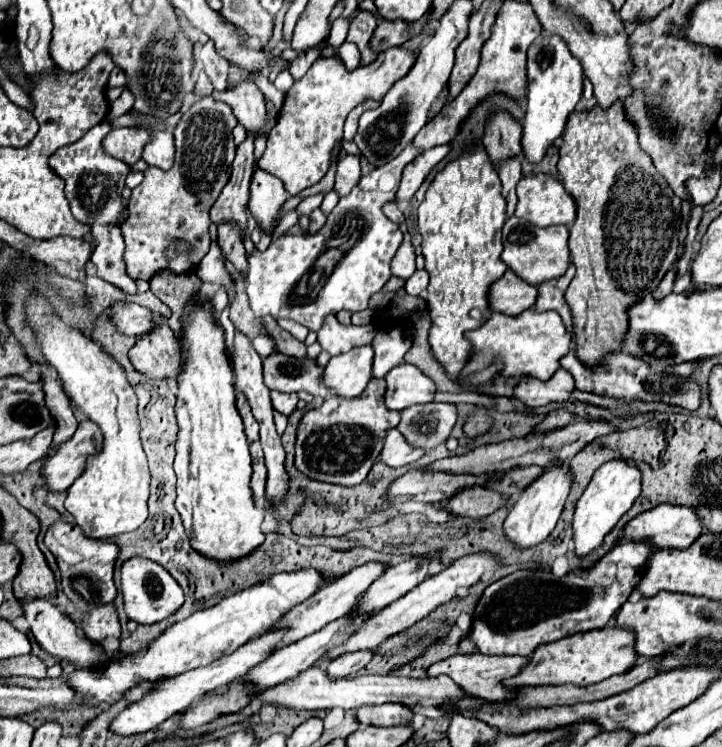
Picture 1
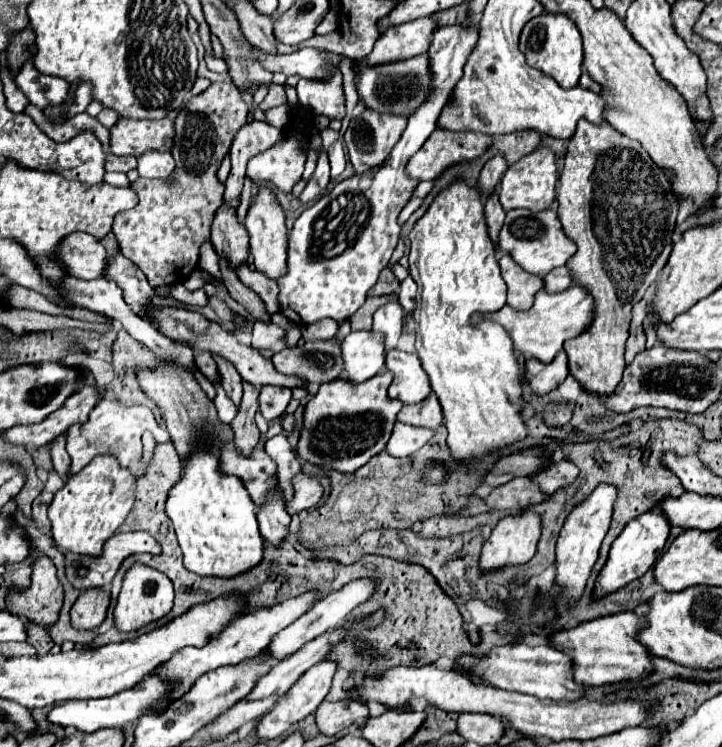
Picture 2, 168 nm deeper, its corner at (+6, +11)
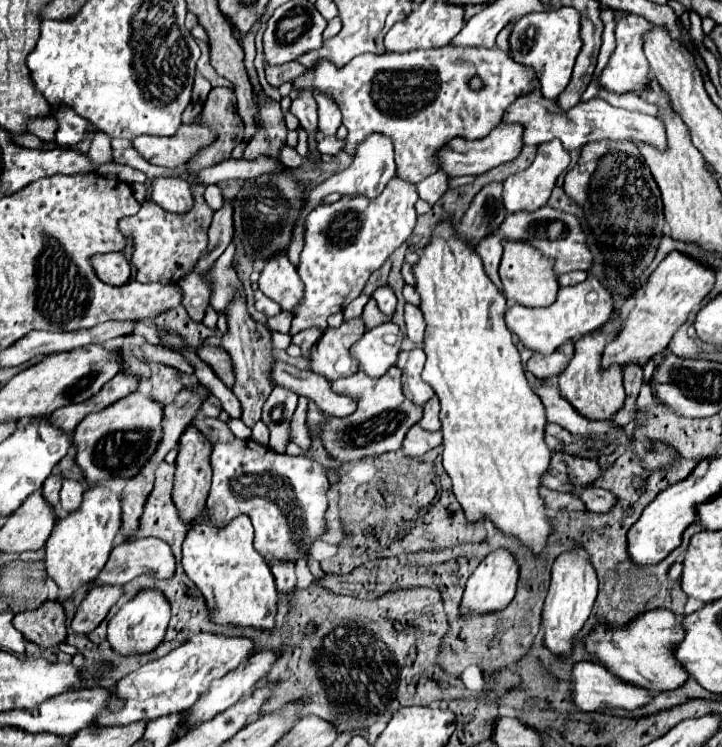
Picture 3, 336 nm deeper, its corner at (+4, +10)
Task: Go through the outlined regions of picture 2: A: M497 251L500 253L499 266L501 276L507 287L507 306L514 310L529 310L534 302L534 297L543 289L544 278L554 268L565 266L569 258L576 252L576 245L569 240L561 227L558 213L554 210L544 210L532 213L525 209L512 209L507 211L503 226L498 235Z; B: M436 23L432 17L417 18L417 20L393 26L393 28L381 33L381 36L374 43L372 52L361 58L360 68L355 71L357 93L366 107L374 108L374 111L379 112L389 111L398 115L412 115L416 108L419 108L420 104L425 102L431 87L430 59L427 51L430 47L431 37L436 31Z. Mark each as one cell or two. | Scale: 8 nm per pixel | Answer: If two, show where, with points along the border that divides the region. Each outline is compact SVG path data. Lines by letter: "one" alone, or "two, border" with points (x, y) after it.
A: two, border (500, 254), (507, 253), (528, 272), (534, 273), (542, 279)
B: two, border (426, 53), (374, 66), (362, 62)

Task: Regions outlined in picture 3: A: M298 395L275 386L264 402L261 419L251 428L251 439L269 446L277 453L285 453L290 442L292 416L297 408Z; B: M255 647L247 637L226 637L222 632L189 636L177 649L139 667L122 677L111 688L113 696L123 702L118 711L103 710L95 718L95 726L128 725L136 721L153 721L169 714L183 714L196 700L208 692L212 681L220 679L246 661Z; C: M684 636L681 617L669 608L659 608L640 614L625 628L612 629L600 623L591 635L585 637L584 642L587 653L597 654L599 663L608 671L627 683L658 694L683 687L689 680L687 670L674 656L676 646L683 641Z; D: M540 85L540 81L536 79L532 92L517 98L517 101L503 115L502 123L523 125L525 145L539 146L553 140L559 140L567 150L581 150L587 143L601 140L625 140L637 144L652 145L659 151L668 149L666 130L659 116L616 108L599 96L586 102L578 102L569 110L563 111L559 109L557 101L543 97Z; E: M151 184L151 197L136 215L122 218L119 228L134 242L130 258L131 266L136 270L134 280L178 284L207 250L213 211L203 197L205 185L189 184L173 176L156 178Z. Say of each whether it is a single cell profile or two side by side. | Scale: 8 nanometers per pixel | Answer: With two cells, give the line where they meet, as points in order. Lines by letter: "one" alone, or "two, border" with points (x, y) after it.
A: two, border (261, 418), (269, 430), (269, 445)
B: one
C: one
D: one
E: two, border (191, 184), (193, 204), (183, 214), (167, 212), (153, 200), (149, 199)

